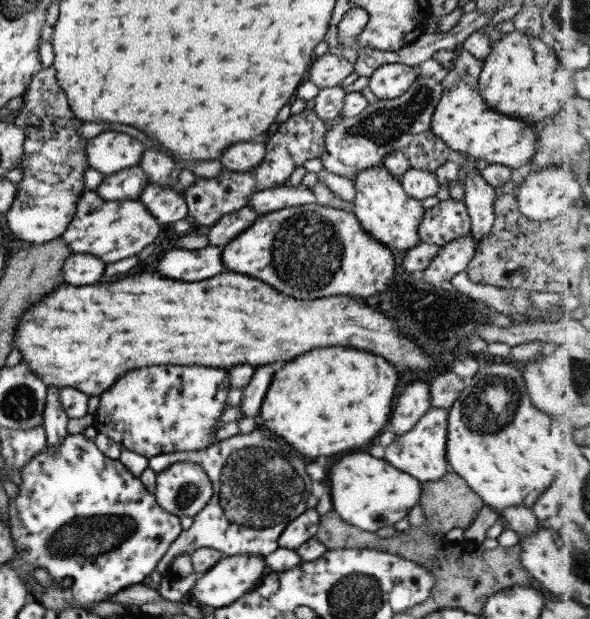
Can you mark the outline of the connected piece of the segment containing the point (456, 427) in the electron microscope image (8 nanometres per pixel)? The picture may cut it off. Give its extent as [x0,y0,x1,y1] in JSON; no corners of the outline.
[447,364,556,512]

